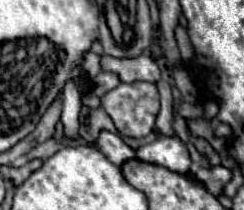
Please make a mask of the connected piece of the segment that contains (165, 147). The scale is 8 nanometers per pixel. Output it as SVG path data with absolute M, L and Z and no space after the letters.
M158 134L158 138L136 150L136 157L144 162L152 162L164 166L178 174L188 174L190 170L190 154L178 136L168 138Z

